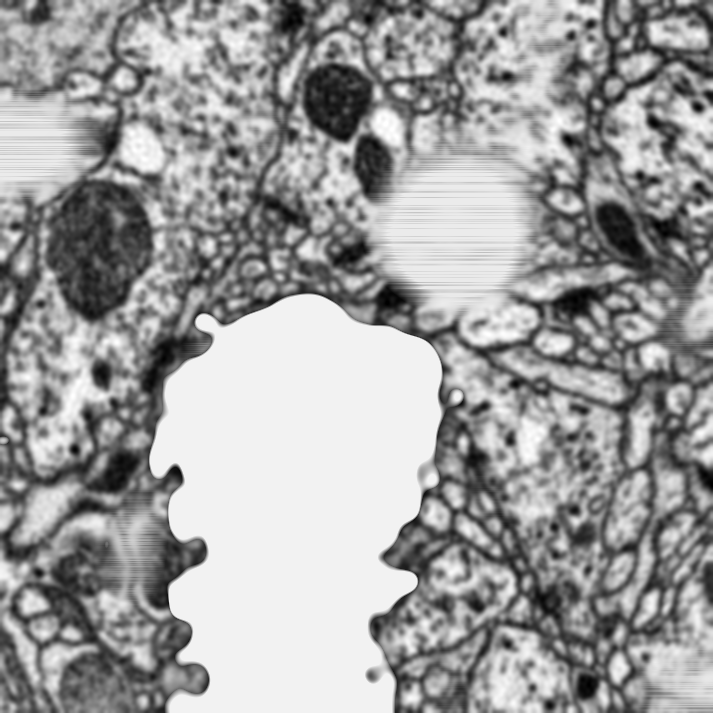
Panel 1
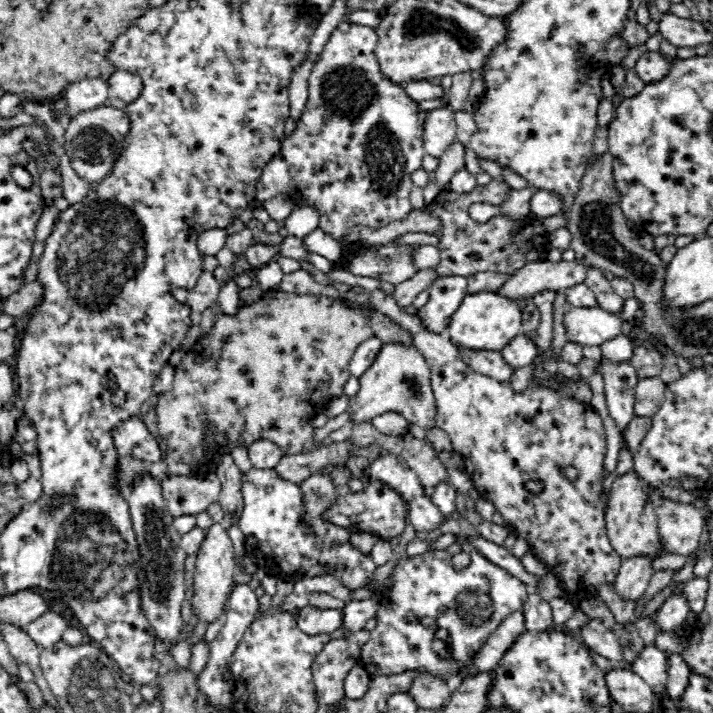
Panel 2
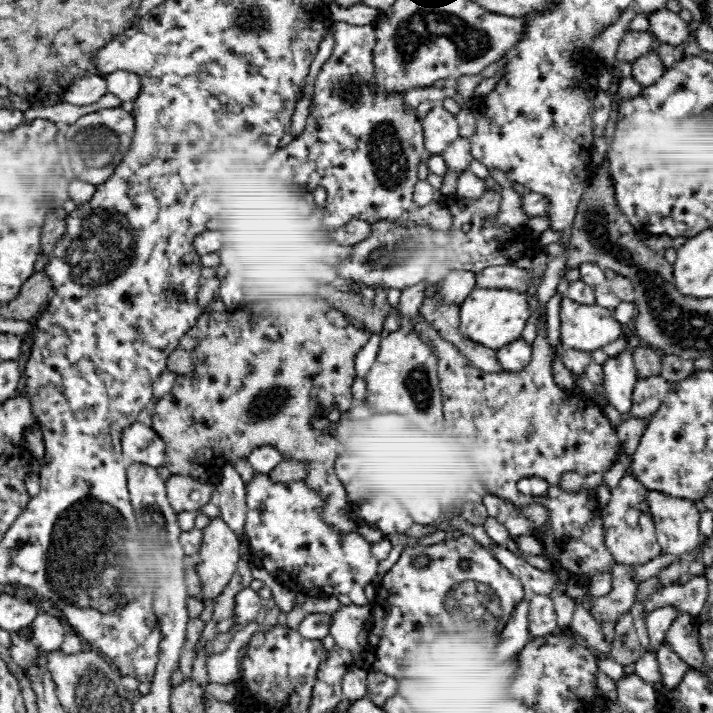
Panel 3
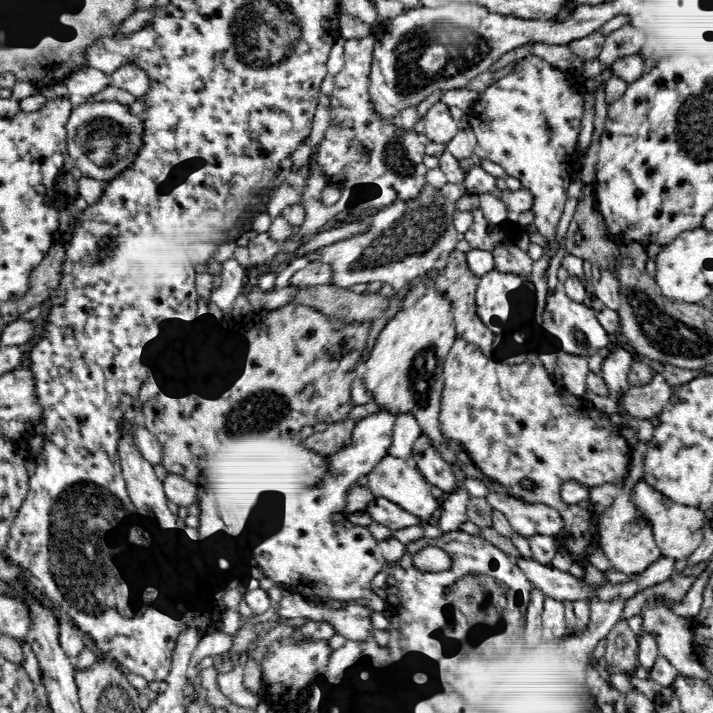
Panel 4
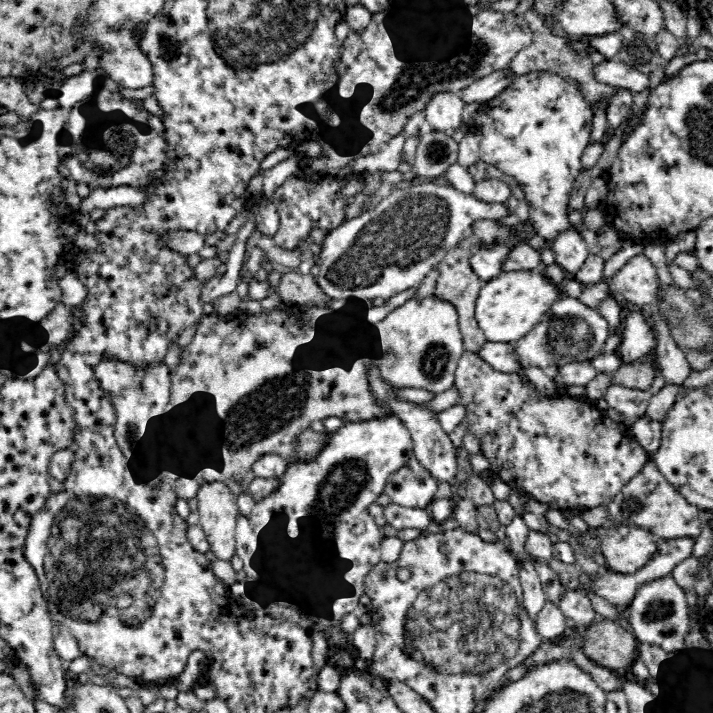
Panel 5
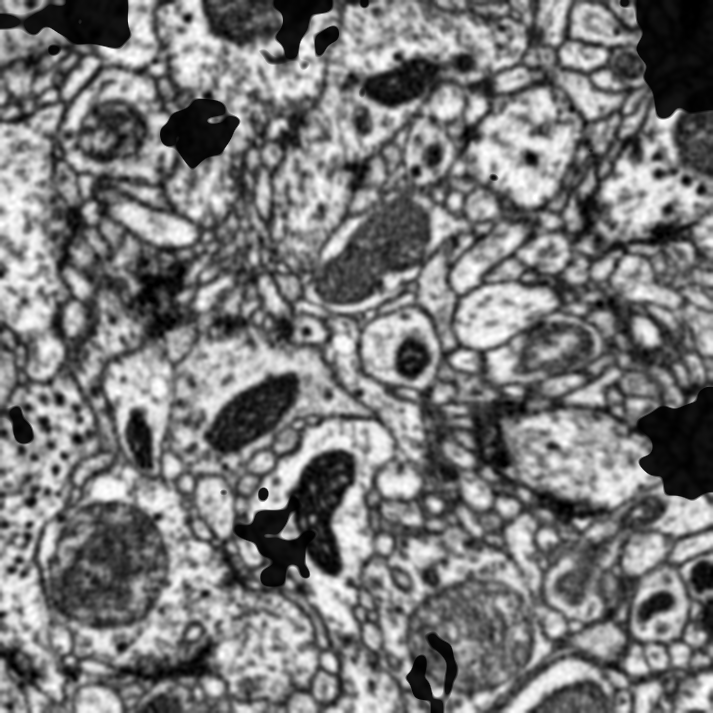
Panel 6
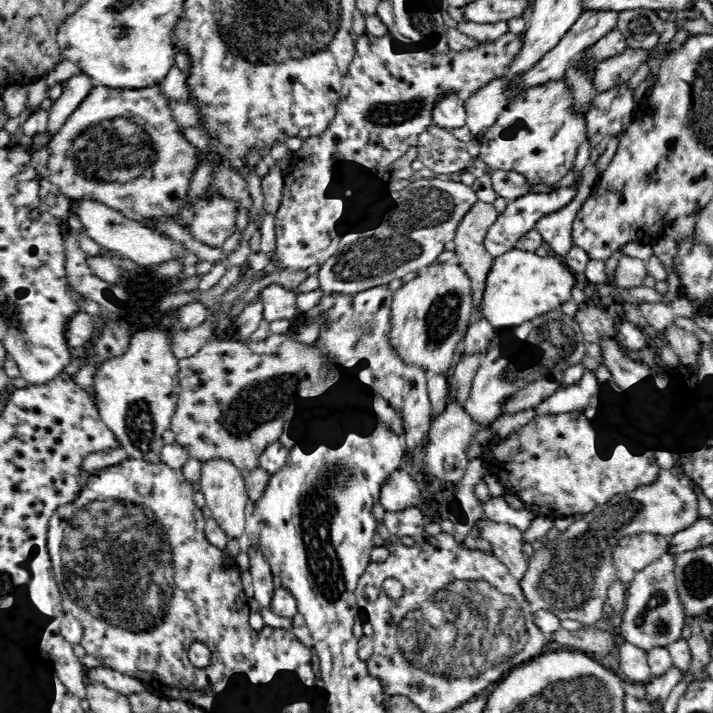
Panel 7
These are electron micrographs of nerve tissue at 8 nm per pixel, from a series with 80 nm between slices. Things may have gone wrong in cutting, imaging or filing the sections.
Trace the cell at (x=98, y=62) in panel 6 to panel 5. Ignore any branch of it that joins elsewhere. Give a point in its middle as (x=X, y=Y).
(x=80, y=89)

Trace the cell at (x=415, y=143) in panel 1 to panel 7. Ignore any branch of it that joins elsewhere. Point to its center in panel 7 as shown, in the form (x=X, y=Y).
(x=449, y=113)

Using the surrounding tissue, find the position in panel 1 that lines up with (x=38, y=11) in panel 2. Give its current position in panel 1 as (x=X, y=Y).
(x=31, y=2)

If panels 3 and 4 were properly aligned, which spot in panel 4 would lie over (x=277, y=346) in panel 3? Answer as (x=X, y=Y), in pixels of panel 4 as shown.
(x=267, y=358)

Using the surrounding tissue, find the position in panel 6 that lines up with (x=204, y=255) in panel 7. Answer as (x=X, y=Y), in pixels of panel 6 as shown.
(x=205, y=236)

